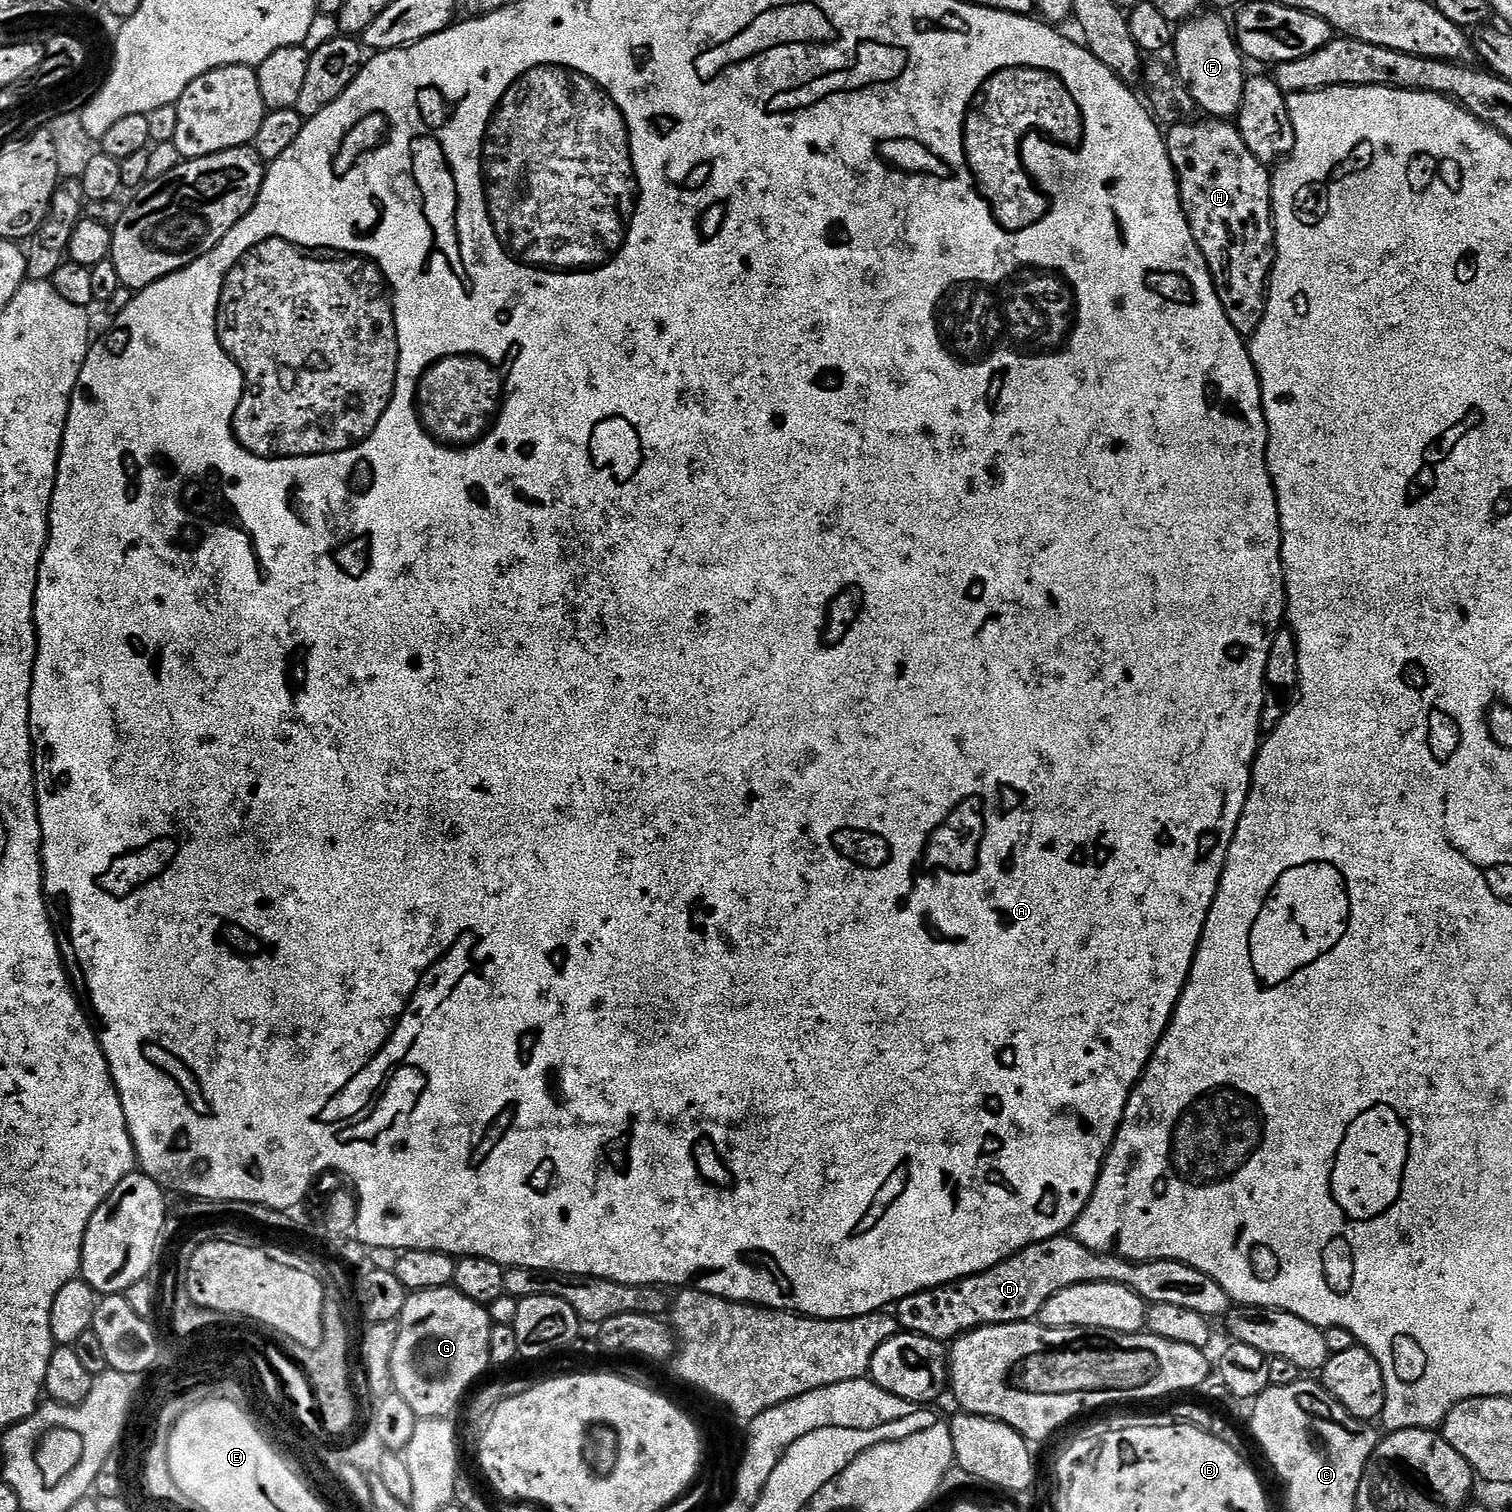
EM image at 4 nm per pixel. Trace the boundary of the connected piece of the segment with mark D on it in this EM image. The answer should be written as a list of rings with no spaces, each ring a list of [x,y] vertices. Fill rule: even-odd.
[[[1061,1234],[1026,1246],[1020,1252],[1013,1252],[998,1266],[979,1272],[976,1276],[910,1294],[895,1305],[894,1315],[905,1333],[951,1342],[965,1332],[973,1332],[975,1328],[1035,1321],[1042,1306],[1054,1298],[1058,1290],[1086,1282],[1114,1282],[1134,1290],[1134,1294],[1147,1300],[1149,1305],[1183,1306],[1186,1310],[1195,1310],[1209,1318],[1224,1318],[1230,1311],[1226,1290],[1222,1290],[1222,1286],[1218,1286],[1210,1274],[1202,1274],[1202,1270],[1194,1270],[1177,1260],[1137,1262],[1095,1252],[1082,1246],[1075,1235]]]

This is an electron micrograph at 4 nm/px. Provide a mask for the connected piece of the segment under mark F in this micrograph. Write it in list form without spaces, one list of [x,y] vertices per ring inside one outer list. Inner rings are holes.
[[[1197,15],[1185,20],[1174,32],[1174,71],[1188,88],[1197,109],[1212,118],[1232,118],[1242,106],[1246,79],[1245,57],[1240,51],[1233,29],[1220,16]]]

